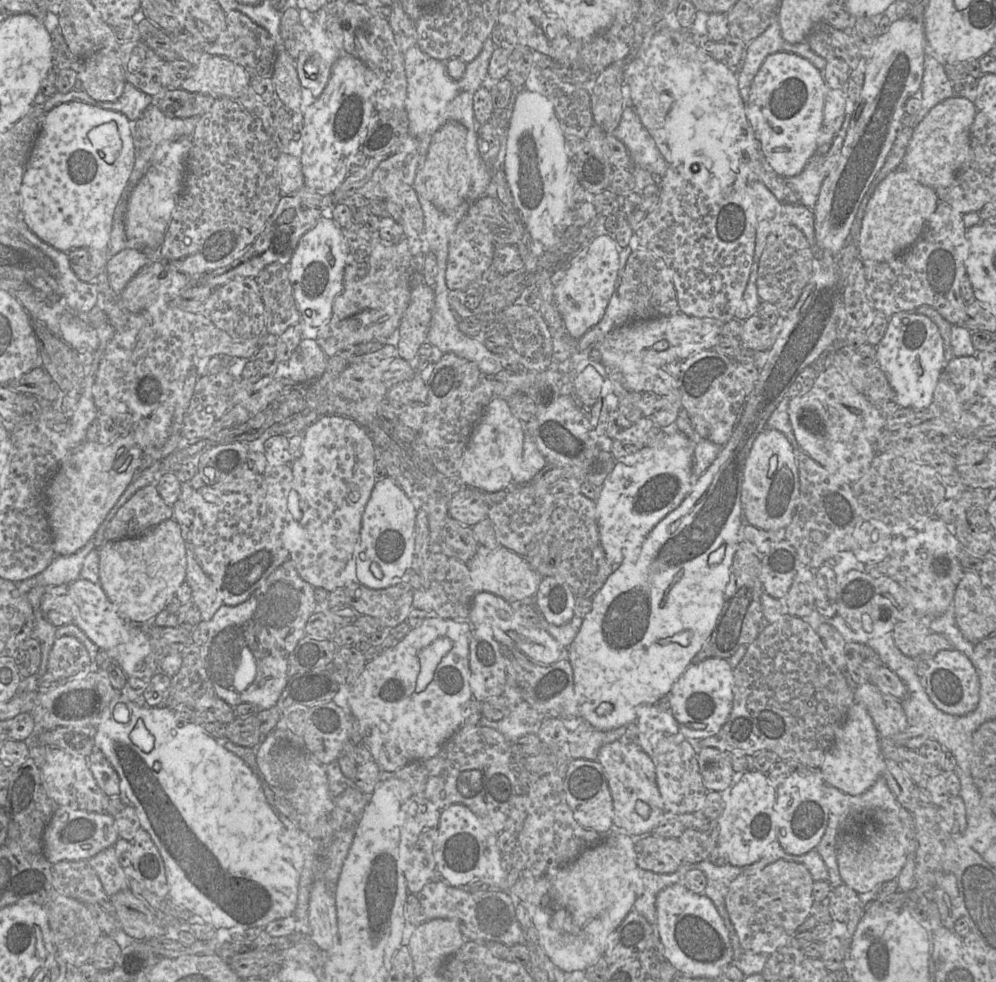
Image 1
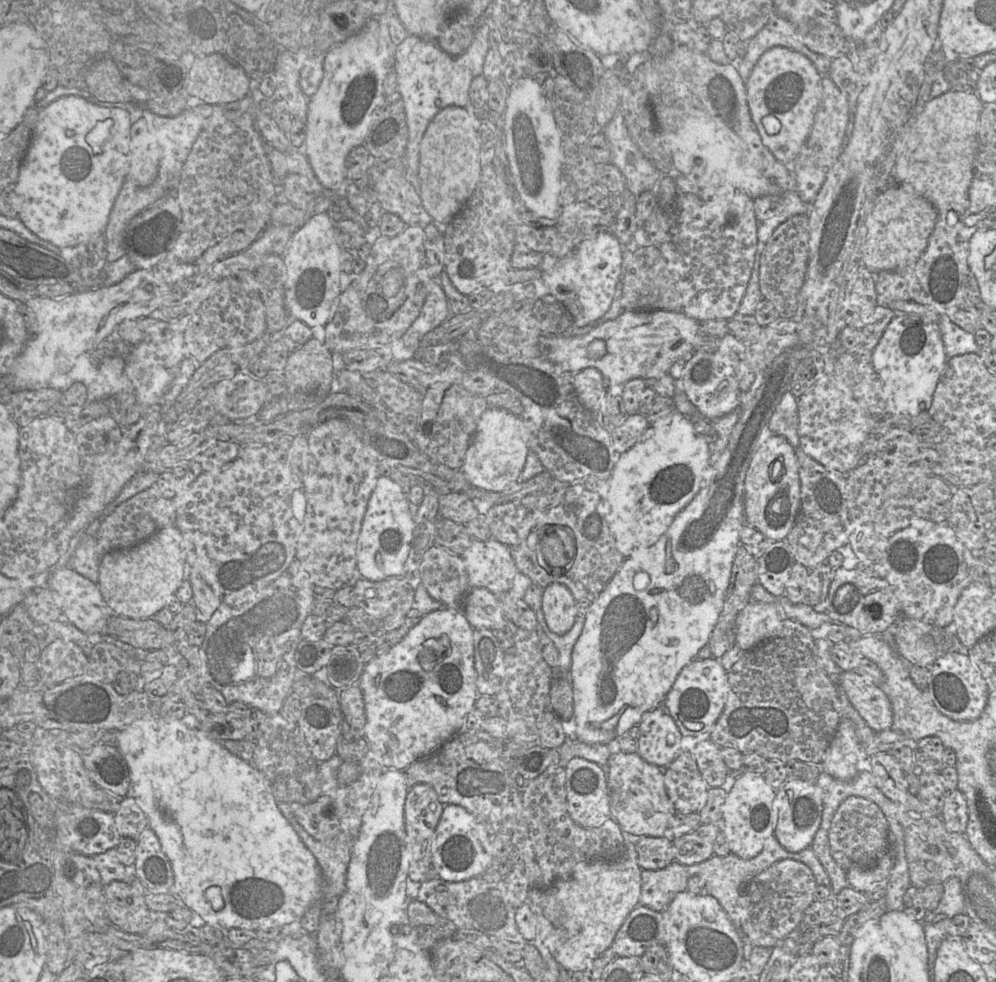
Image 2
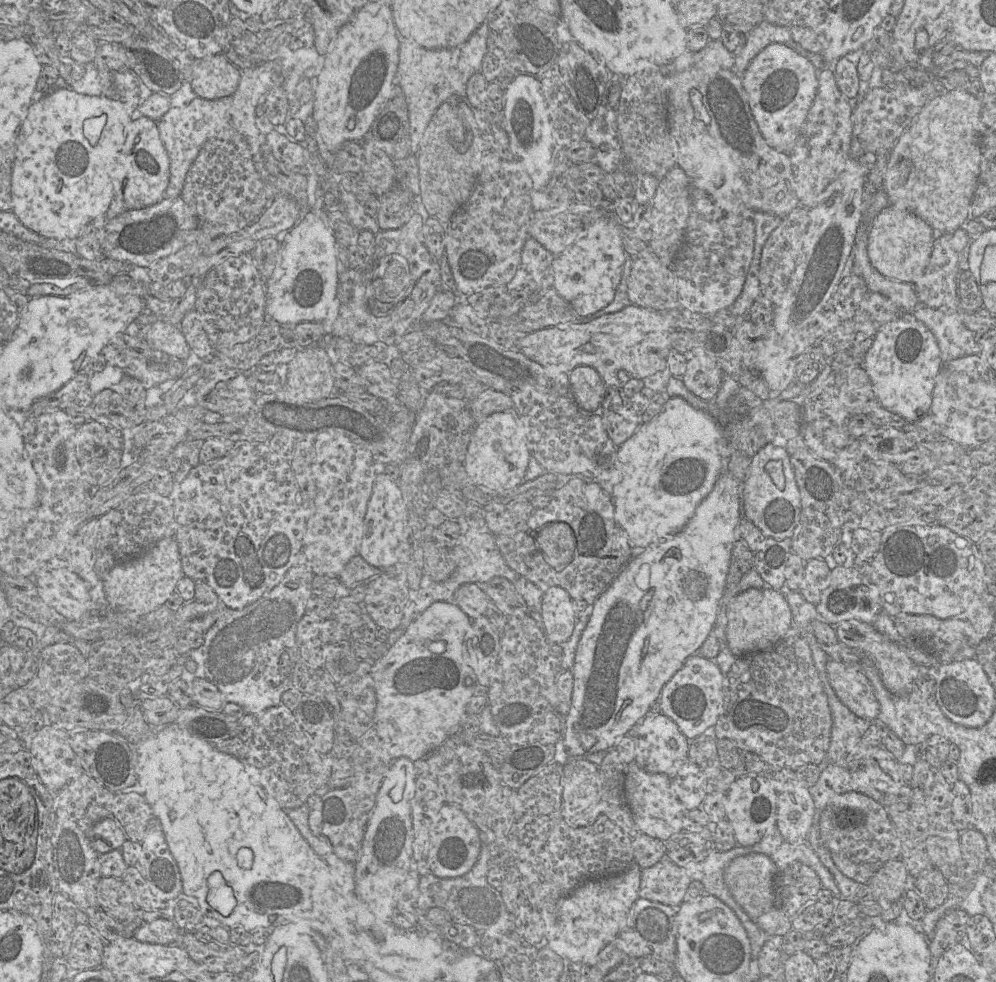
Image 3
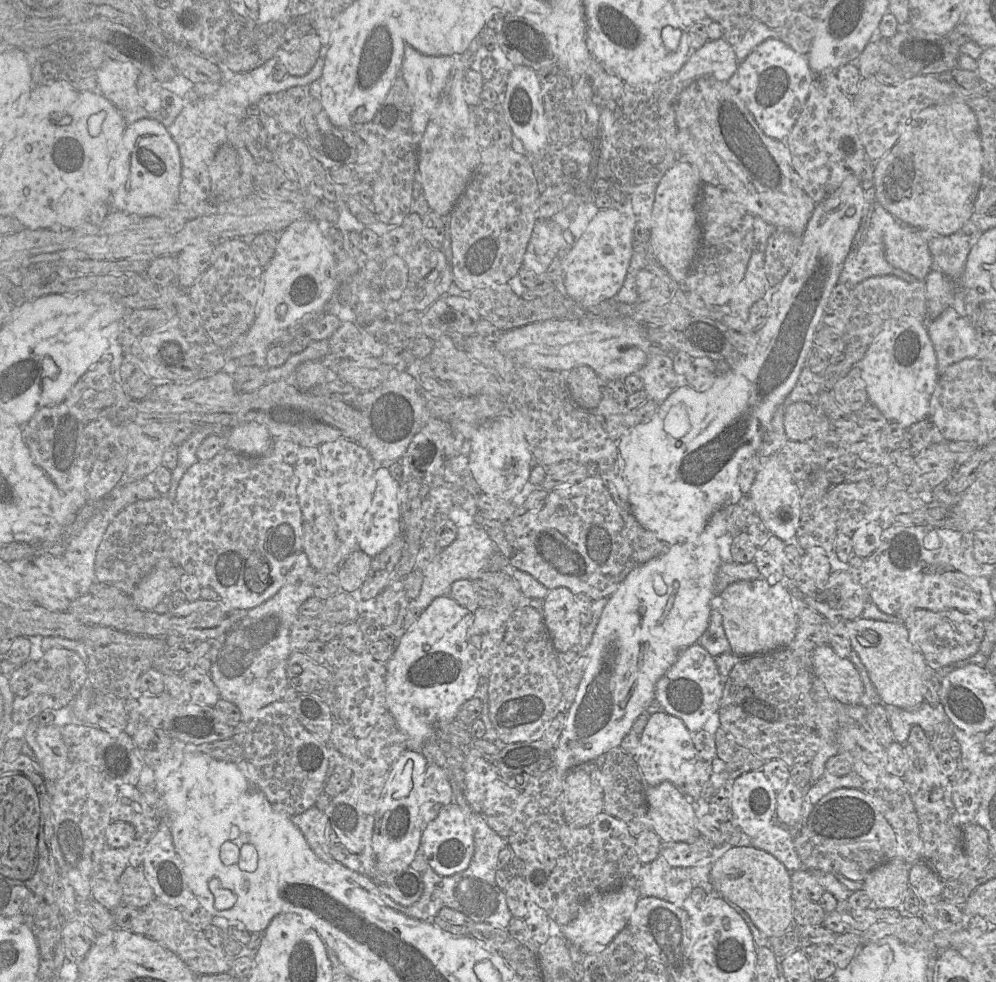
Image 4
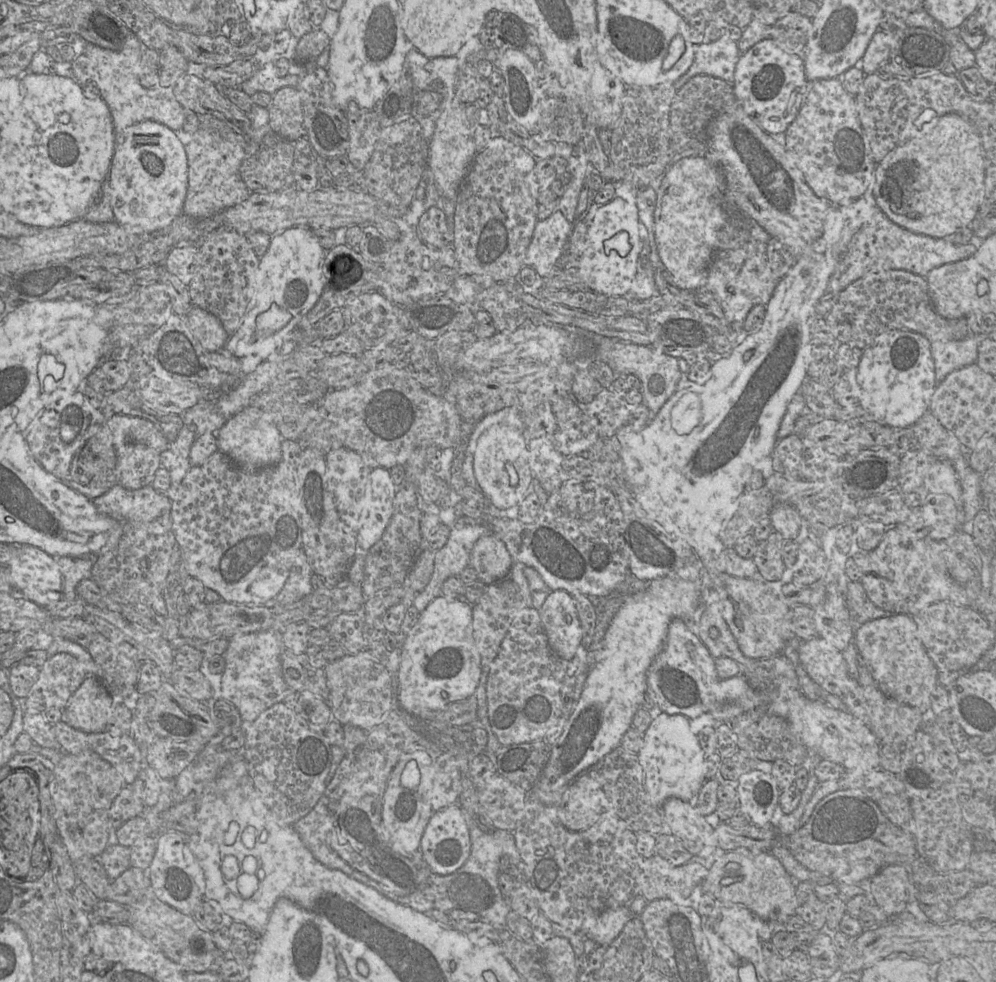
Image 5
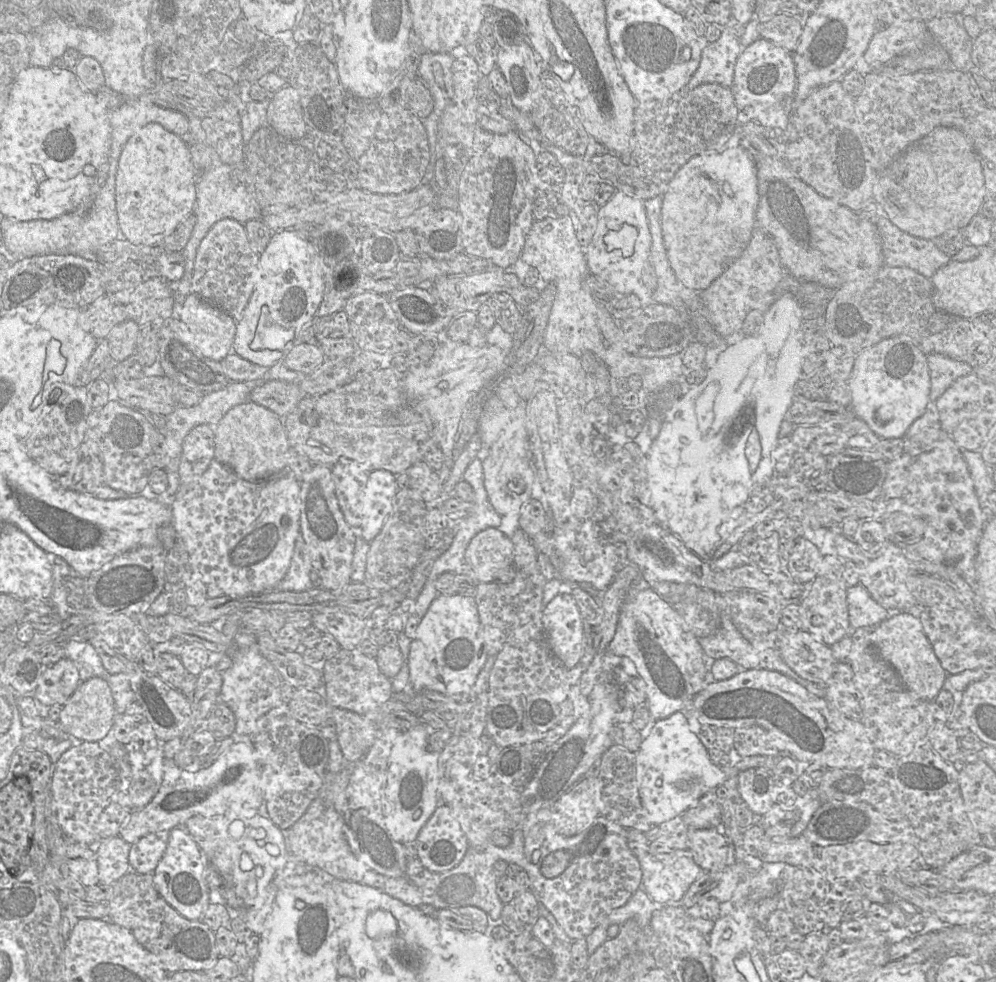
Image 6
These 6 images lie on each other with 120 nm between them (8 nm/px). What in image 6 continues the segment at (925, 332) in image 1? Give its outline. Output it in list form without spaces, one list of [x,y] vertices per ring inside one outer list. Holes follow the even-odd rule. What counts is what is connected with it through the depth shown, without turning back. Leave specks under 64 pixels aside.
[[[905,335],[885,338],[858,353],[852,373],[848,379],[848,384],[851,391],[851,404],[849,408],[879,438],[902,438],[912,423],[931,404],[934,404],[930,402],[930,373],[927,355],[910,337]]]

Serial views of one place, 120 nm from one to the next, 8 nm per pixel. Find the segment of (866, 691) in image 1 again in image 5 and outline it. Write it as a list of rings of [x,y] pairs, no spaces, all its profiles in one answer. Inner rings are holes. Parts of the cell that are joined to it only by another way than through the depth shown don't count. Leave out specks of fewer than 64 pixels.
[[[820,637],[802,641],[799,659],[808,676],[824,691],[841,697],[851,678],[842,653]]]

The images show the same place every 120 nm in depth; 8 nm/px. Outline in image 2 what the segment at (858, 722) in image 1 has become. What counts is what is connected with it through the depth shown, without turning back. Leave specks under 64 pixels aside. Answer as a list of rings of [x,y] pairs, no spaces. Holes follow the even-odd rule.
[[[842,719],[826,750],[822,771],[832,777],[848,781],[866,766],[867,757],[857,738],[855,726],[849,719]]]

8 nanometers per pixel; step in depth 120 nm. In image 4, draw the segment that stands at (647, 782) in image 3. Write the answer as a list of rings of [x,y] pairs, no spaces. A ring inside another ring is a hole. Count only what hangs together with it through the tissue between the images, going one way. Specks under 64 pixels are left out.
[[[669,781],[644,790],[652,830],[662,842],[693,843],[701,836],[696,828],[695,803]]]

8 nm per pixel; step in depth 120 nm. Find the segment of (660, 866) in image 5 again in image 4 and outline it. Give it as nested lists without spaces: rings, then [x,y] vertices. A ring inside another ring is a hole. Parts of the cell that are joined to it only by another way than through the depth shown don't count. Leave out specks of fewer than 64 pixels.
[[[659,855],[650,863],[643,864],[639,870],[638,887],[640,897],[656,897],[685,909],[690,916],[698,912],[698,905],[690,894],[696,887],[701,887],[707,894],[716,893],[710,879],[711,862],[704,862],[692,867],[672,867]]]

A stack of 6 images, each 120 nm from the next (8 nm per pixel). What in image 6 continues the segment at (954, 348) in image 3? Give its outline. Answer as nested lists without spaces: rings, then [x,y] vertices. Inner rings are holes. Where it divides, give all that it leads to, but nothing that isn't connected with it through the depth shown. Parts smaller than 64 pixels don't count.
[[[943,354],[927,355],[930,373],[930,402],[935,401],[960,377],[973,372],[966,362],[953,359]]]

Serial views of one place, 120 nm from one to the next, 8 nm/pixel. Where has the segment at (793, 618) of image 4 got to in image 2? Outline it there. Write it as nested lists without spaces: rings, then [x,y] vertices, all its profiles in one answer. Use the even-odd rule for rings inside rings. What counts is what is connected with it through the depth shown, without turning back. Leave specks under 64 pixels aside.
[[[750,601],[736,619],[735,645],[747,651],[777,634],[785,619],[778,604]]]

